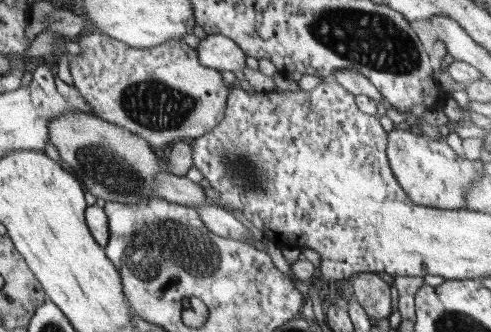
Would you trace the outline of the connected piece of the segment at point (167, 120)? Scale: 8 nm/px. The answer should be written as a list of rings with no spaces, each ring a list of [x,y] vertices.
[[[83,32],[79,36],[69,72],[73,86],[89,102],[97,118],[145,138],[151,148],[209,134],[225,118],[229,88],[221,82],[219,72],[205,68],[197,60],[197,52],[183,40],[137,50],[101,32]]]

